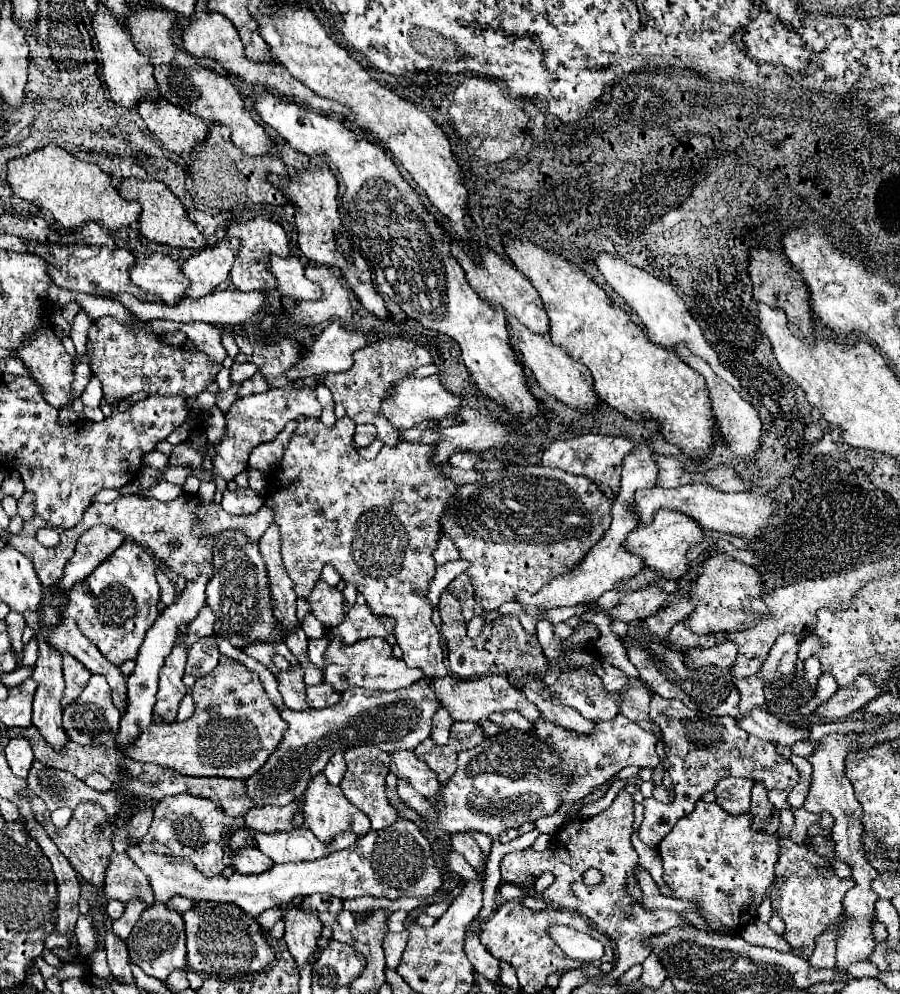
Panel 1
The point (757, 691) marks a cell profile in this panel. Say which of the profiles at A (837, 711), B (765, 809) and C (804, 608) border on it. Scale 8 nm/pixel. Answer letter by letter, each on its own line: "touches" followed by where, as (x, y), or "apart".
A: apart
B: apart
C: touches (745, 677)

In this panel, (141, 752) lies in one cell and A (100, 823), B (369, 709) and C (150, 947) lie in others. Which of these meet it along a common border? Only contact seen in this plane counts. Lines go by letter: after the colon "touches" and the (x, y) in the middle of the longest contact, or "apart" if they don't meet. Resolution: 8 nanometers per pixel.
A: apart
B: touches (269, 700)
C: apart

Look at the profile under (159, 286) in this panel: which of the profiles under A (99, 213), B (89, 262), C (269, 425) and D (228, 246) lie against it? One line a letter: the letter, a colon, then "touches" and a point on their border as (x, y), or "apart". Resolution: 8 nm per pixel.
A: apart
B: touches (139, 286)
C: apart
D: touches (187, 278)

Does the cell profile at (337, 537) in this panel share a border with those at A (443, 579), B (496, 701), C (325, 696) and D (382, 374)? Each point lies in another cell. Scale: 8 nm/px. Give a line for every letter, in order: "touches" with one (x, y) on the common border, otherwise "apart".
A: touches (428, 587)
B: touches (439, 676)
C: apart
D: touches (393, 446)

